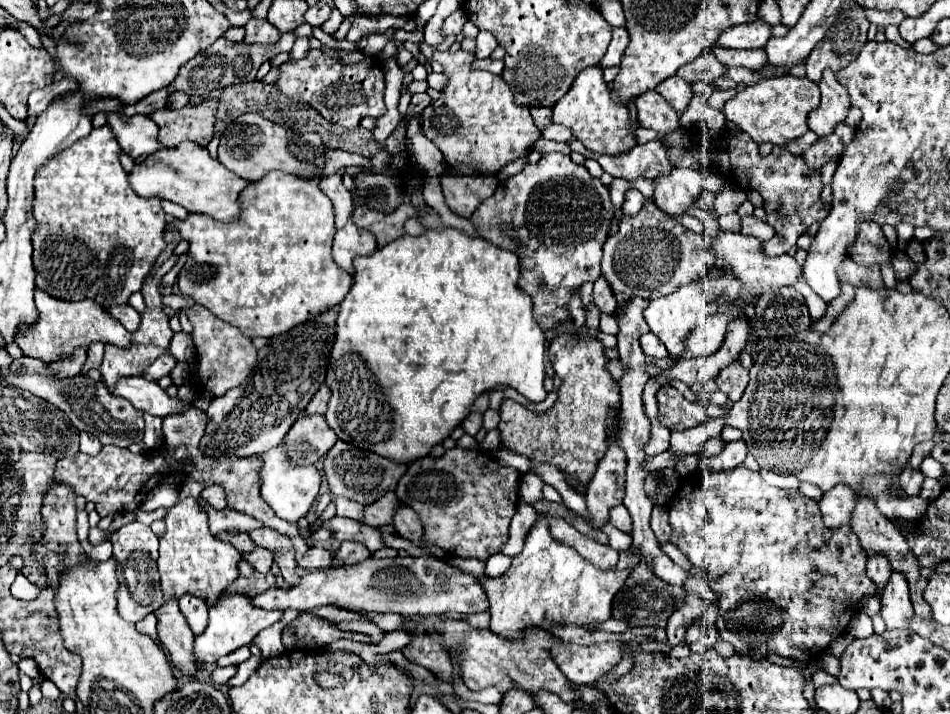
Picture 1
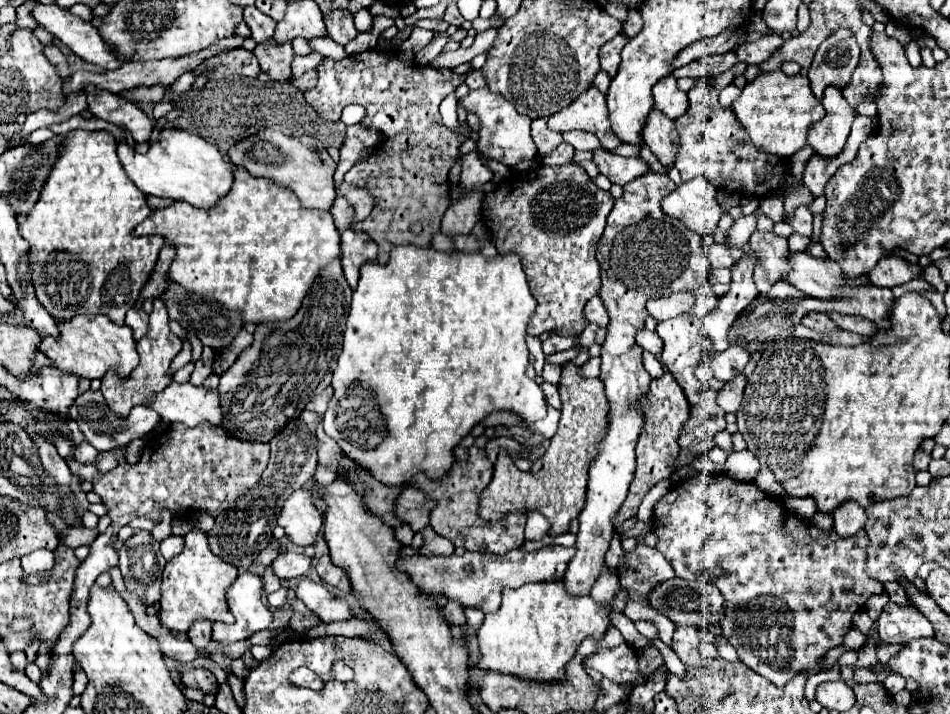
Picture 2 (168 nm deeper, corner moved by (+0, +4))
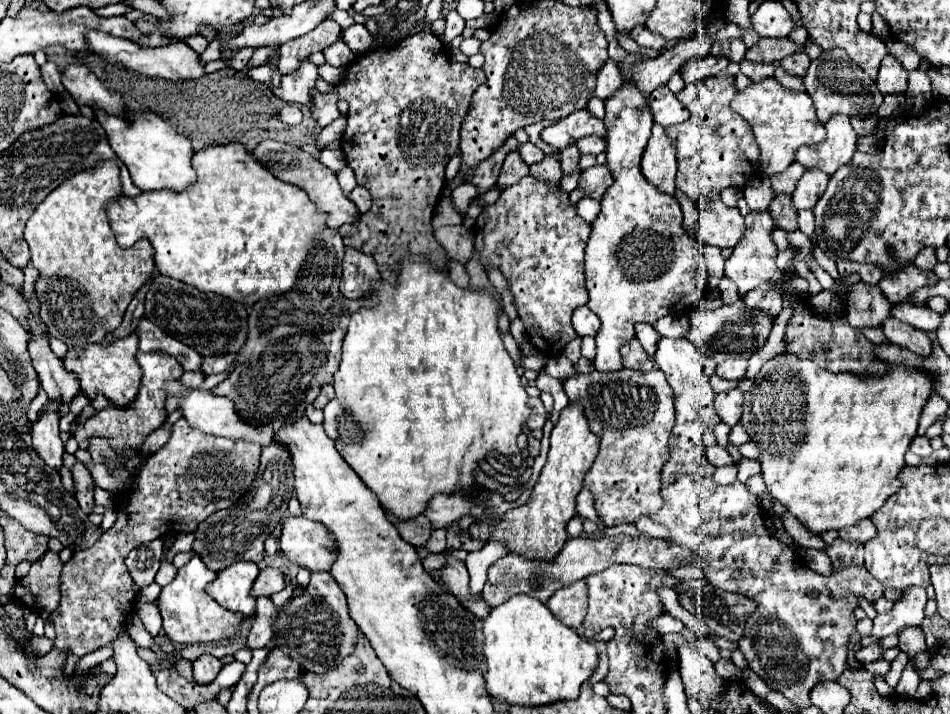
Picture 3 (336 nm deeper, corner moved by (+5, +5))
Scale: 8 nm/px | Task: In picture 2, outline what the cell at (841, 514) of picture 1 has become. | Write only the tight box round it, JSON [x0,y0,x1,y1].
[832,501,866,537]

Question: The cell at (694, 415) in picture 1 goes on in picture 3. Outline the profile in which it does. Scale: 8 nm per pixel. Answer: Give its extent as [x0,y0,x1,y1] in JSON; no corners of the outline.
[563,370,675,528]

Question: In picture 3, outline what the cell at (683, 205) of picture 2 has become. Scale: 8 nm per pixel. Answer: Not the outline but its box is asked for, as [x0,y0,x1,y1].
[697,200,745,248]

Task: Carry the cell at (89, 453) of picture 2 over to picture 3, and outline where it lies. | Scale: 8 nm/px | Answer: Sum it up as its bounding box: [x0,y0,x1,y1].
[73,462,95,514]

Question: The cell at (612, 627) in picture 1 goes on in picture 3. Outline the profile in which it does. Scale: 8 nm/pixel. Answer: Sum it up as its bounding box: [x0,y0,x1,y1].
[653,614,685,634]

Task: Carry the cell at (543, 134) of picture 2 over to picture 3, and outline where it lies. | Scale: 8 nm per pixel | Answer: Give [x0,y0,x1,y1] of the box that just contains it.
[529,156,563,184]

